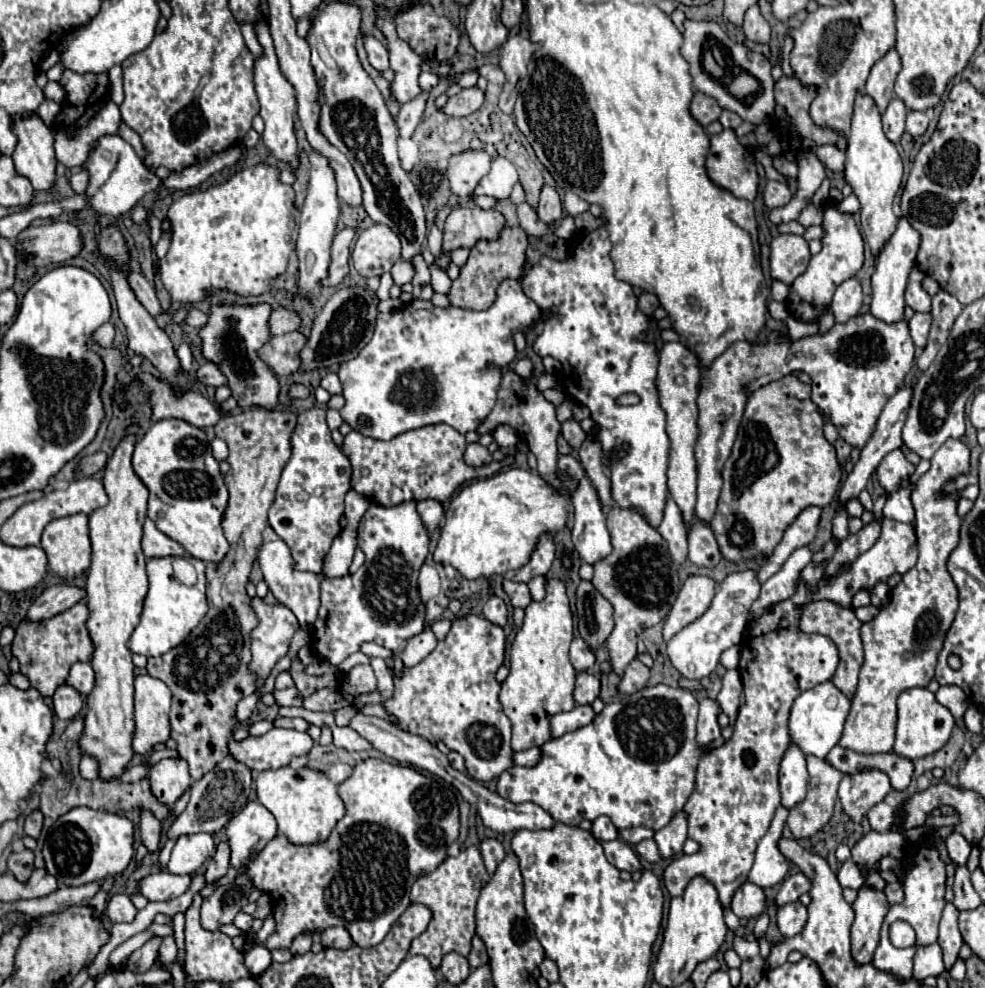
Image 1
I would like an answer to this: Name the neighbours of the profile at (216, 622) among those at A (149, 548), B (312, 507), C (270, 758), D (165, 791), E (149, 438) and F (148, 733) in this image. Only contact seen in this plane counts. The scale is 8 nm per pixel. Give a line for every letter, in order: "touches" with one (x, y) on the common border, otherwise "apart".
A: apart
B: touches (283, 468)
C: touches (227, 746)
D: touches (187, 765)
E: touches (221, 524)
F: touches (171, 699)

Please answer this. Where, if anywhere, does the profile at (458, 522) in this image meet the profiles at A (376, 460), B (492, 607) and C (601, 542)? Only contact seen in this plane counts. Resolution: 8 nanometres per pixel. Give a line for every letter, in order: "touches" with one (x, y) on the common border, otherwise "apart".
A: touches (459, 489)
B: apart
C: touches (574, 485)

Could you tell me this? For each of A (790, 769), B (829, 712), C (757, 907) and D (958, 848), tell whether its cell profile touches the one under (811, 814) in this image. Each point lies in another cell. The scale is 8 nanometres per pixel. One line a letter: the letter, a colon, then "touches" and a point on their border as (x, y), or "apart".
A: touches (807, 783)
B: touches (815, 755)
C: apart
D: apart

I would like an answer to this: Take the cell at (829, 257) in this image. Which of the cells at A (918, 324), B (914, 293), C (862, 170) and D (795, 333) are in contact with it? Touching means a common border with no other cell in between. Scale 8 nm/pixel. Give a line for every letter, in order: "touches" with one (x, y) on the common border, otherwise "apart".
A: apart
B: apart
C: touches (861, 234)
D: touches (800, 319)

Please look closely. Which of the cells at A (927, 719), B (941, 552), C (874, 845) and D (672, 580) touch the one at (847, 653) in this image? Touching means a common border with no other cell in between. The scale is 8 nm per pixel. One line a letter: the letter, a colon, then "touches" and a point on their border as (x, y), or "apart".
A: apart
B: touches (862, 661)
C: apart
D: apart

